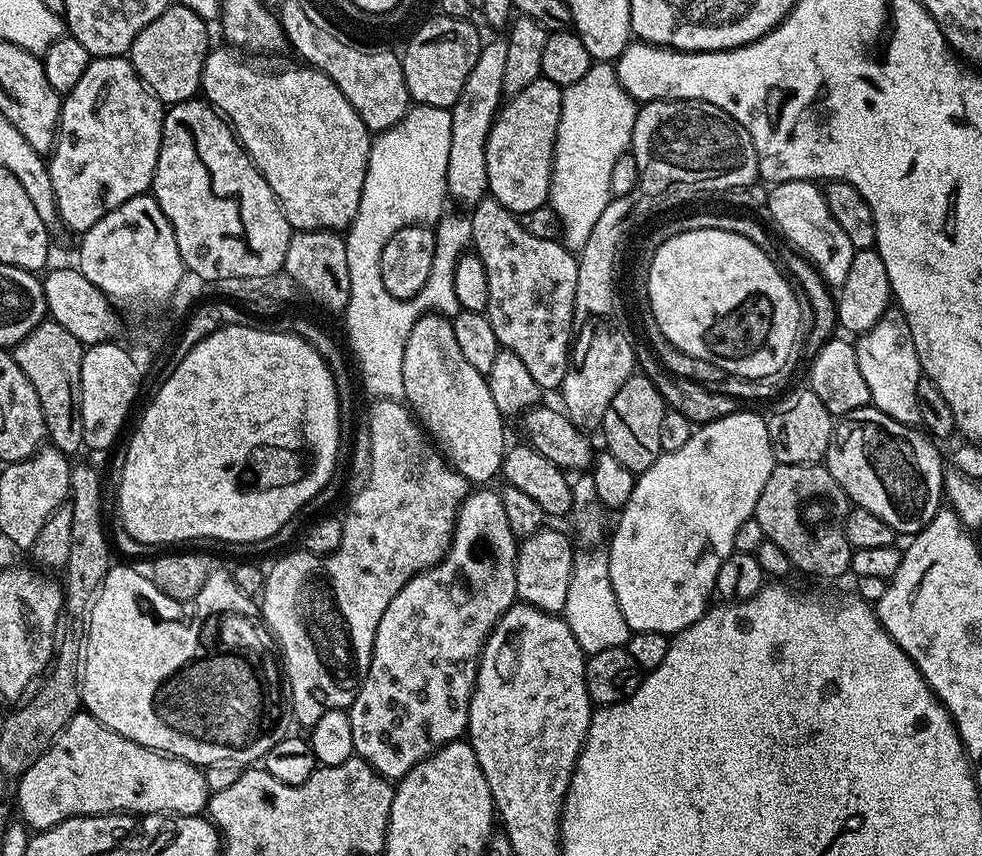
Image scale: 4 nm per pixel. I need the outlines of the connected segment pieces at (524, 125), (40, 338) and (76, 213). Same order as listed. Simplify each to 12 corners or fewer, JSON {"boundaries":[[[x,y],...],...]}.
{"boundaries":[[[560,85],[513,92],[486,142],[488,196],[548,204]],[[45,318],[11,349],[51,447],[84,448],[85,345]],[[89,59],[46,160],[82,234],[151,189],[165,105]]]}

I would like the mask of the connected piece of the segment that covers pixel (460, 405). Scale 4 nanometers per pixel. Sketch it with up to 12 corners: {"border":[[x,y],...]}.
{"border":[[444,315],[418,318],[404,400],[458,474],[501,475],[504,423]]}

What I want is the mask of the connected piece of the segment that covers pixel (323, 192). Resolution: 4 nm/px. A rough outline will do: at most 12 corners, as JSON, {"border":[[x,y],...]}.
{"border":[[213,47],[200,92],[292,229],[343,233],[372,136],[326,74]]}

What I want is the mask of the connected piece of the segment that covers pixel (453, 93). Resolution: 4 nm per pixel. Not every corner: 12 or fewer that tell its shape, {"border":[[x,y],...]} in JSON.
{"border":[[436,14],[402,51],[409,97],[451,109],[482,47]]}

